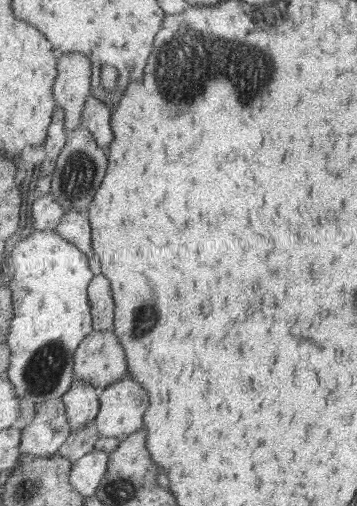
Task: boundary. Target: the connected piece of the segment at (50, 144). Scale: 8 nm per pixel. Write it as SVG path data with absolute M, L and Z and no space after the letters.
M57 106L50 126L47 140L44 143L45 159L40 169L40 177L53 175L57 168L58 158L67 144L66 114L63 107Z

